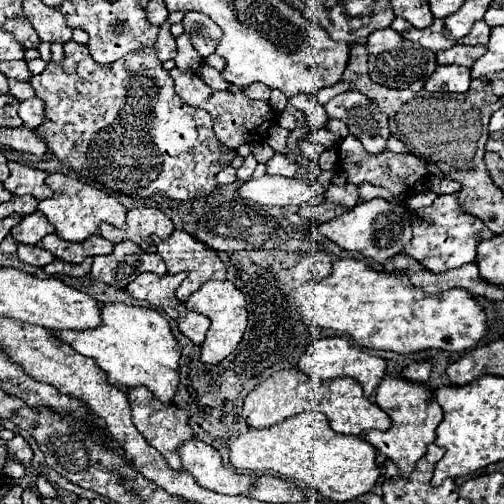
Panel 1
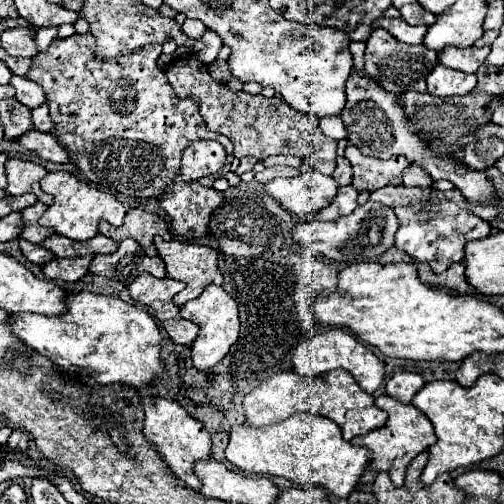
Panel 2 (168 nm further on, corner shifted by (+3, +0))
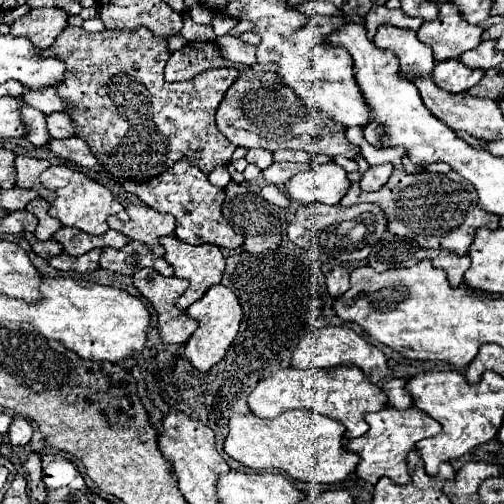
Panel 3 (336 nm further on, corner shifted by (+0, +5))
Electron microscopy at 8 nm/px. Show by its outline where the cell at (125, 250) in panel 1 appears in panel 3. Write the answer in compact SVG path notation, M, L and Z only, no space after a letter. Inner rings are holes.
M129 241L121 249L105 247L99 263L103 269L123 273L123 275L133 275L143 267L151 267L151 269L159 271L163 277L173 275L173 267L163 257L153 255L151 249L141 241Z

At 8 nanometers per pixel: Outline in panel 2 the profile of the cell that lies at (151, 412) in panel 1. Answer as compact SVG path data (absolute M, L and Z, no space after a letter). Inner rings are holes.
M144 396L140 400L142 408L144 408L144 428L142 428L142 434L144 438L154 444L158 456L168 464L168 468L180 478L186 482L188 488L192 490L200 490L200 480L194 476L192 472L192 464L200 458L210 458L210 448L212 448L212 442L210 442L210 434L204 430L204 426L194 420L178 402L174 400L166 400L166 398L160 398L160 396Z

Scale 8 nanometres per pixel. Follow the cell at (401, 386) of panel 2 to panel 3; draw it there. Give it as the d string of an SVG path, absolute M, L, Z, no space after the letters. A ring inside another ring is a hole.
M391 379L383 385L383 391L387 395L387 405L391 405L395 409L413 407L411 395L405 391L405 383L407 383L407 379Z

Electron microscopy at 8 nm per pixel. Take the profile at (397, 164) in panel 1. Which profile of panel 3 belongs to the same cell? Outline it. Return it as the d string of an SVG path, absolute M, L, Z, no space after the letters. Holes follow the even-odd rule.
M391 163L371 167L367 173L363 173L363 179L359 183L361 189L363 191L379 191L387 183L387 179L391 177L391 171L393 171Z

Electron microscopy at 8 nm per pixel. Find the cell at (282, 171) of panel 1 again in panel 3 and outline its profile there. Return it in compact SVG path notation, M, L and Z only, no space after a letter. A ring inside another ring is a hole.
M273 163L271 169L263 171L263 177L273 185L283 187L293 175L297 175L299 171L307 171L309 167L311 167L311 163L305 163L305 165L301 165L301 163Z

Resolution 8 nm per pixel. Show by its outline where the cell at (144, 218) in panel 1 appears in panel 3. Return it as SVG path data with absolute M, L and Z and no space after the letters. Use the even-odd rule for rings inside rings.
M131 205L131 207L127 207L127 215L129 215L129 221L125 221L125 223L115 217L109 217L107 225L111 229L127 235L129 239L145 243L149 249L161 247L159 237L173 235L173 231L175 231L175 217L163 215L149 205Z

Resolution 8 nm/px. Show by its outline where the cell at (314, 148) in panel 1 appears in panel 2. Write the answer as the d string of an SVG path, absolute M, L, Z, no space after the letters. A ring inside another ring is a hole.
M196 56L174 60L174 64L166 68L166 80L174 88L176 96L196 100L200 114L212 132L224 134L232 140L236 158L254 156L258 160L264 160L270 154L294 154L310 164L314 164L316 160L336 158L336 142L322 134L318 118L304 116L302 112L292 112L292 108L288 108L288 104L280 100L280 96L264 98L262 94L232 92L228 86L214 82L208 70L198 64Z

